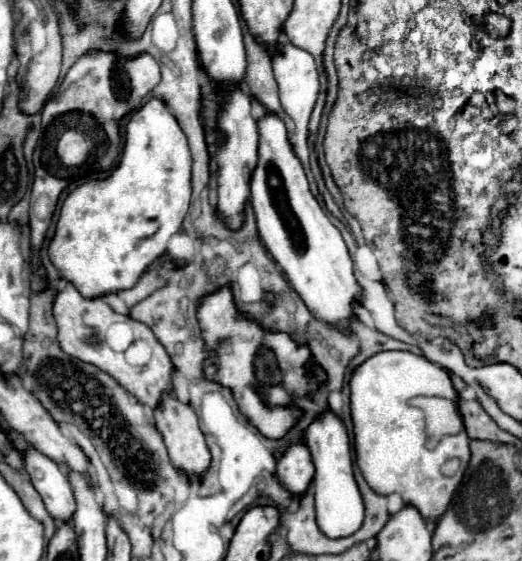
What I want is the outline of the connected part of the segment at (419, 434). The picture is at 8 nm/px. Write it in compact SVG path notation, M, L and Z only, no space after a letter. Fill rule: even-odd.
M382 351L360 363L352 371L348 385L356 463L366 483L380 495L398 493L404 503L414 503L426 519L436 521L450 505L454 489L458 487L470 459L462 457L462 433L458 431L448 431L438 443L430 441L426 437L425 413L420 407L410 405L410 399L416 395L436 395L458 401L450 375L422 355L408 351ZM430 443L434 443L434 447ZM454 457L460 461L458 471L452 477L442 475L440 467Z

